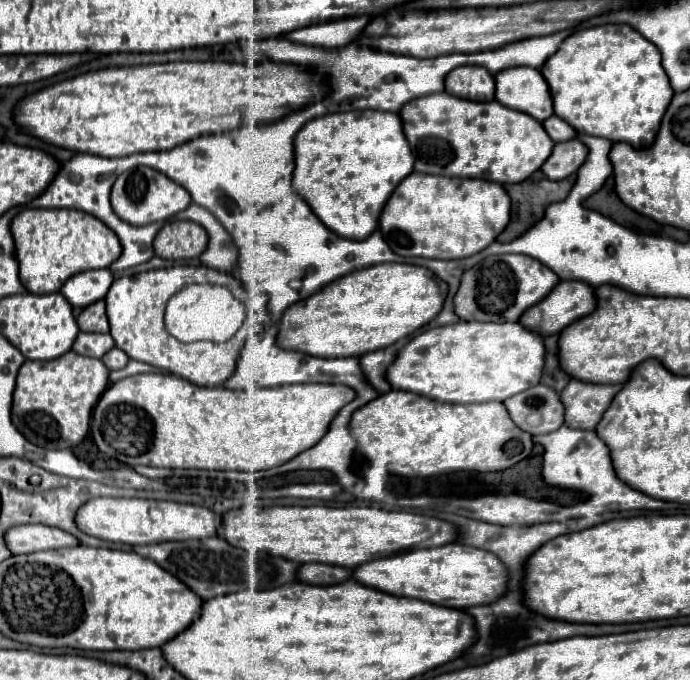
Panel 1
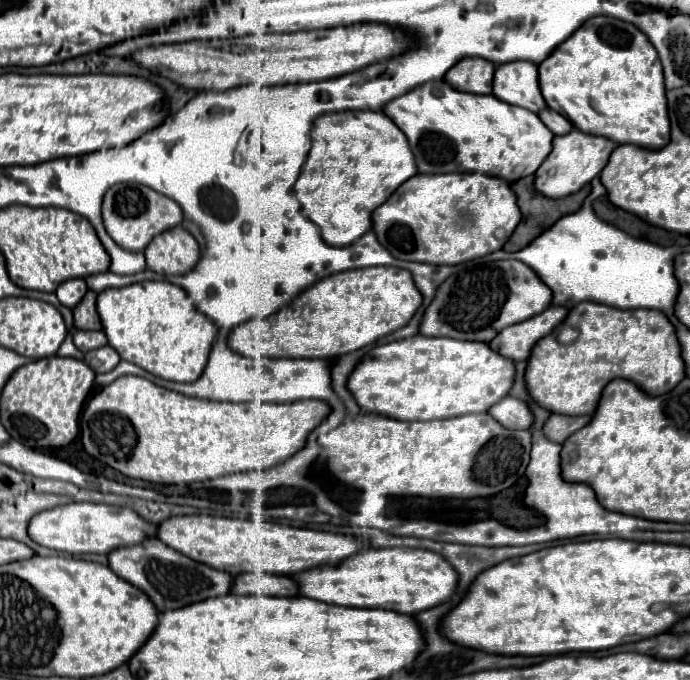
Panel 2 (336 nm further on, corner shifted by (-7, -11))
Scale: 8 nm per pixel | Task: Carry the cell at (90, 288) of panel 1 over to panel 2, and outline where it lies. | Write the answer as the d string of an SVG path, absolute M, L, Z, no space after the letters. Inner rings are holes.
M72 278L72 280L66 280L62 282L58 288L56 288L56 296L60 300L62 306L68 306L68 308L74 308L82 296L86 294L86 282L82 278Z

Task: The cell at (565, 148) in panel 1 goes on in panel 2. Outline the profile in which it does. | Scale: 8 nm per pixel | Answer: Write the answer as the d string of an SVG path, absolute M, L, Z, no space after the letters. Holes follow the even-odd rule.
M576 128L564 136L554 136L552 152L546 156L544 164L540 164L540 168L534 174L536 190L548 198L564 198L564 196L578 192L584 184L588 184L592 178L596 178L602 172L602 168L608 162L608 156L612 154L614 148L616 148L616 144L612 140L602 138L602 136L584 134Z

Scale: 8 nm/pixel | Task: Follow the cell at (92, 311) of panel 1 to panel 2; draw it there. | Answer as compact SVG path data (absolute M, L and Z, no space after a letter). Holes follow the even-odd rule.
M88 290L84 300L72 308L74 314L74 324L98 324L98 326L76 326L76 328L86 328L86 330L102 330L98 312L96 312L96 292Z

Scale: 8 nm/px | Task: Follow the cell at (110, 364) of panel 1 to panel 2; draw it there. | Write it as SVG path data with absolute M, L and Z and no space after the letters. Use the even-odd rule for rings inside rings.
M104 346L104 348L98 348L98 350L90 350L84 354L84 362L96 372L96 374L102 374L102 372L110 372L118 362L120 362L120 356L114 348L110 346Z

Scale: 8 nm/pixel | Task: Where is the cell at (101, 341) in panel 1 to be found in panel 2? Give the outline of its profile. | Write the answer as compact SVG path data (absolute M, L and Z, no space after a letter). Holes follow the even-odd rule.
M78 330L74 334L74 344L76 348L80 348L82 352L88 352L88 350L94 350L94 348L100 348L100 346L106 346L108 340L106 340L106 334L104 332L84 332L84 330Z

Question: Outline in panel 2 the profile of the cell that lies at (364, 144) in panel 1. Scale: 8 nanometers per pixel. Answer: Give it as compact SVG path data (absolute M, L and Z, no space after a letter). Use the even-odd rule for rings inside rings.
M346 110L346 112L330 112L322 114L314 120L312 126L312 148L308 152L308 158L302 166L302 172L294 184L294 192L298 192L298 202L302 204L304 214L320 226L322 238L330 246L348 246L356 242L360 236L364 236L372 228L372 212L388 200L388 196L408 178L416 174L414 156L410 150L410 144L388 120L382 112L358 112L358 110Z

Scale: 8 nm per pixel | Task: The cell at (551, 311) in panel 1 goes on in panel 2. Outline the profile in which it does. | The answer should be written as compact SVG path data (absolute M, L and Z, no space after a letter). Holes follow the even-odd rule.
M550 306L548 310L544 310L542 314L520 322L520 324L512 324L508 328L504 328L502 332L498 332L498 336L494 340L488 342L488 346L496 352L500 352L504 358L510 358L514 362L526 360L530 356L530 350L534 348L534 344L548 336L558 324L562 324L562 320L566 318L568 310L562 306Z

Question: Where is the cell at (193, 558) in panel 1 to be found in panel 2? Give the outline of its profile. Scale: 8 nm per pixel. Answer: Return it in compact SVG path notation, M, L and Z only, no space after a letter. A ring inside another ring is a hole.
M144 540L144 544L134 544L132 548L118 548L118 552L108 554L108 566L118 574L122 580L142 588L144 594L152 600L156 610L174 610L182 608L212 596L228 594L232 586L232 574L214 570L206 564L194 562L184 554L172 550L170 546L156 540Z

